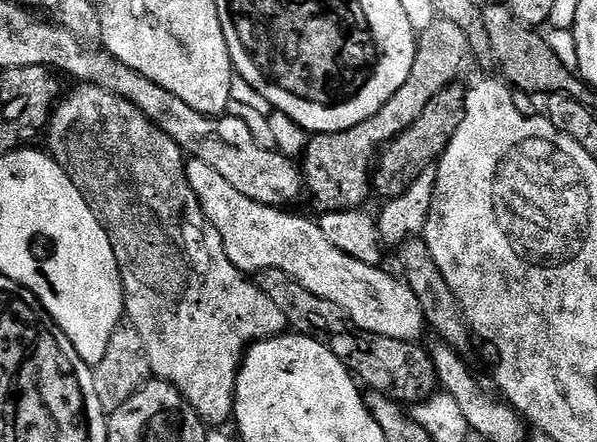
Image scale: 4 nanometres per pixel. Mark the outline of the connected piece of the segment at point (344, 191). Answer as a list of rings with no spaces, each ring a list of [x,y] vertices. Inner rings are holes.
[[[435,18],[432,26],[428,26],[428,30],[424,30],[418,36],[418,49],[416,50],[416,58],[412,62],[412,74],[408,78],[408,82],[404,82],[404,86],[400,86],[400,90],[396,90],[396,94],[392,94],[392,98],[388,98],[388,102],[384,102],[384,106],[380,106],[380,110],[376,110],[376,114],[372,114],[372,118],[368,118],[348,130],[315,135],[309,141],[300,160],[300,171],[305,191],[314,195],[314,204],[318,207],[319,213],[349,212],[361,209],[365,205],[362,203],[372,196],[372,169],[380,149],[391,144],[400,133],[414,125],[416,118],[420,118],[424,106],[428,106],[428,102],[432,102],[432,98],[439,95],[438,80],[461,78],[466,63],[472,60],[471,53],[467,51],[467,48],[468,40],[462,35],[460,26],[441,18]]]

